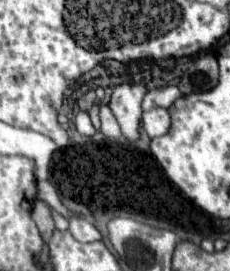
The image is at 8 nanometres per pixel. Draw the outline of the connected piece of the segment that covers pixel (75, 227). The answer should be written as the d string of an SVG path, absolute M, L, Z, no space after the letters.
M72 216L70 218L70 234L78 242L96 242L96 240L102 238L98 228L92 222L88 222L86 218L82 218L82 216Z

